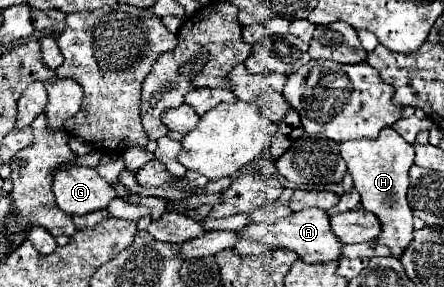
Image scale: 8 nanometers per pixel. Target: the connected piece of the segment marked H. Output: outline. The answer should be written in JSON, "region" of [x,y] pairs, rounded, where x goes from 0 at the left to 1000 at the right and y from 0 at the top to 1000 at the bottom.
{"region":[[[865,443],[851,484],[797,484],[766,498],[766,540],[797,617],[797,652],[811,672],[820,735],[833,735],[856,770],[847,847],[869,854],[883,895],[901,895],[928,840],[928,728],[914,700],[919,596],[932,568],[932,512],[914,498],[883,443]]]}

